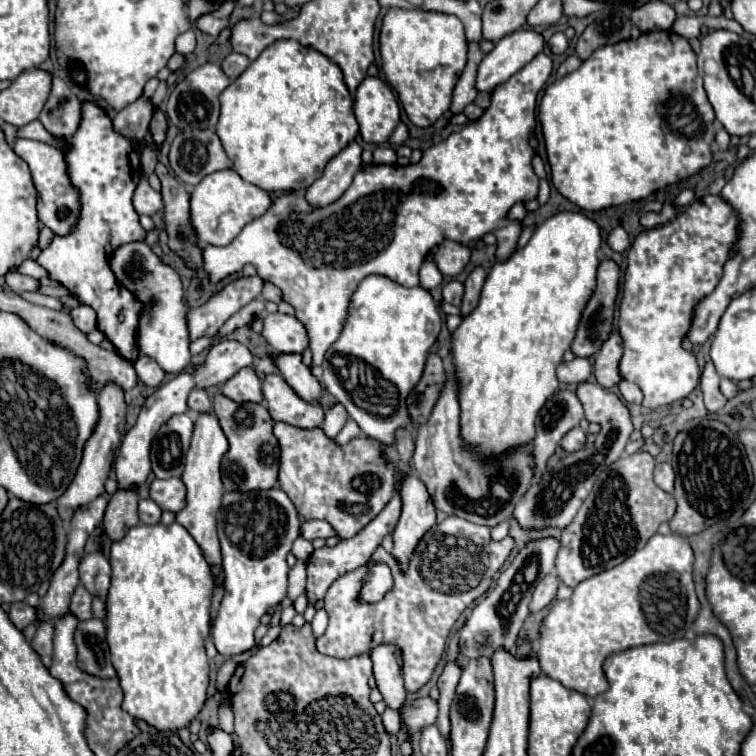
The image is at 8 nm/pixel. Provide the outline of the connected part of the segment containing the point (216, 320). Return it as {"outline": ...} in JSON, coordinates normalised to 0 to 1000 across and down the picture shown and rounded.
{"outline":[[[344,365],[333,368],[315,368],[296,378],[286,392],[280,392],[270,405],[254,407],[246,399],[246,429],[251,452],[262,450],[265,444],[283,444],[286,437],[320,405],[347,389],[349,370]]]}

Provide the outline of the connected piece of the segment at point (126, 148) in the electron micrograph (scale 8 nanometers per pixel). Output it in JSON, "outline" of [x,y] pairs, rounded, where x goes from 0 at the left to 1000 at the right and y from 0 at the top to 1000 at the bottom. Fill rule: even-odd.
{"outline":[[[108,135],[103,172],[79,185],[90,190],[90,196],[82,196],[90,235],[106,254],[106,291],[101,291],[101,302],[90,312],[71,312],[48,347],[56,349],[71,370],[79,370],[98,392],[103,392],[108,402],[127,410],[130,434],[153,458],[159,471],[177,479],[183,474],[183,421],[190,402],[185,402],[185,397],[151,368],[146,341],[161,323],[193,315],[193,304],[185,299],[175,272],[175,257],[188,235],[185,204],[175,185],[151,175],[148,159],[127,135]]]}

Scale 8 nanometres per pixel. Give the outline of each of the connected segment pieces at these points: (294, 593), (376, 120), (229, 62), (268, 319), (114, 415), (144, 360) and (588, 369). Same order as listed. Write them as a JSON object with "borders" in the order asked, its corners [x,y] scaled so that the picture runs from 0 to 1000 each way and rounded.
{"borders":[[[[394,741],[381,759],[381,791],[392,794],[405,778],[405,743]]],[[[484,103],[468,127],[468,151],[481,188],[508,190],[529,161],[529,140],[513,111]]],[[[307,69],[294,79],[294,93],[304,106],[312,106],[328,90],[328,85],[331,85],[331,79],[323,71]]],[[[349,415],[347,444],[368,468],[399,468],[407,460],[405,434],[381,415]]],[[[140,508],[132,516],[130,537],[132,537],[132,556],[127,561],[127,569],[124,569],[122,579],[111,590],[111,603],[108,603],[106,619],[103,619],[95,640],[90,643],[90,648],[77,659],[77,677],[85,688],[93,688],[93,683],[101,672],[119,667],[127,656],[138,653],[138,638],[140,638],[143,624],[148,619],[148,608],[151,608],[151,601],[159,590],[159,582],[167,571],[164,561],[167,561],[169,537],[167,537],[167,529],[164,529],[164,516],[156,508]]],[[[185,471],[180,479],[180,492],[185,497],[185,505],[190,505],[193,511],[212,511],[212,505],[217,503],[217,489],[206,481],[206,476],[201,476],[198,471]]],[[[759,474],[757,479],[743,479],[735,487],[735,497],[746,508],[770,508],[780,500],[783,495],[783,481],[778,474]]]]}

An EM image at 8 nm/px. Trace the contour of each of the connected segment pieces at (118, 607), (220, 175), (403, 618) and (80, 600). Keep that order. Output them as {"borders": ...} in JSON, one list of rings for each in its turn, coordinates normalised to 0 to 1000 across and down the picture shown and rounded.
{"borders":[[[[235,690],[225,696],[183,693],[172,698],[159,717],[148,717],[146,749],[148,775],[140,796],[140,847],[164,913],[161,937],[209,966],[233,968],[251,958],[272,929],[278,884],[270,849],[278,841],[278,802],[283,788],[280,751],[259,714]]],[[[291,225],[275,230],[259,249],[251,254],[251,291],[259,307],[262,320],[280,325],[302,325],[317,304],[347,286],[357,275],[357,259],[347,249],[328,243],[310,225]]],[[[593,683],[582,693],[571,696],[556,714],[540,759],[532,759],[524,741],[503,722],[489,738],[489,746],[511,746],[519,754],[521,775],[508,794],[487,799],[474,794],[479,770],[487,757],[487,746],[450,762],[429,791],[429,804],[437,815],[431,836],[421,844],[421,860],[442,870],[463,870],[479,862],[489,862],[495,854],[516,849],[532,860],[534,870],[534,905],[540,915],[553,915],[569,897],[582,876],[593,839],[608,812],[638,788],[656,757],[669,746],[675,730],[683,725],[677,709],[653,714],[646,696],[624,693],[606,683]]],[[[106,772],[95,788],[95,799],[93,799],[93,807],[95,812],[103,817],[103,820],[119,820],[124,812],[122,812],[122,788],[119,783]]]]}

